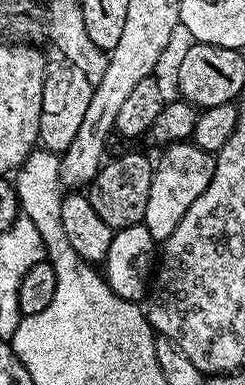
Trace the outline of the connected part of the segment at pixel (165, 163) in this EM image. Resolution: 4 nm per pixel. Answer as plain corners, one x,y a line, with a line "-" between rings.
188,141
175,142
172,146
164,147
160,151
161,159
156,159
153,179
151,180
151,196
147,196
144,226
150,230
150,234
157,244
166,242
171,236
171,232
175,232
175,224
179,224
179,220
183,220
187,208
191,208
191,204
195,204
195,200
199,200
199,196
205,191
207,184
211,184
211,176
215,165
214,159
209,156
189,158
189,150
191,151
191,146

